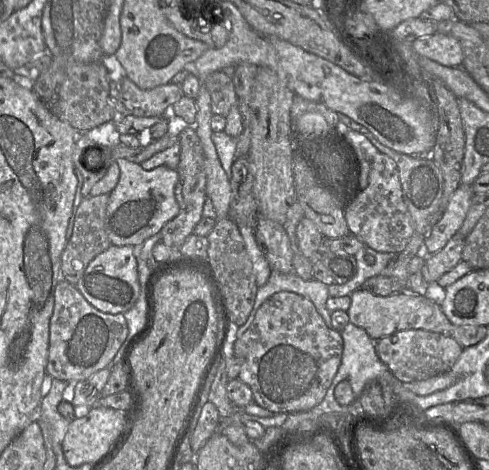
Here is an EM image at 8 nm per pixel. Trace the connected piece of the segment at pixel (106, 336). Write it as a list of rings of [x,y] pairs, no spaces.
[[[61,279],[54,292],[54,308],[49,324],[49,352],[46,374],[66,382],[79,382],[111,367],[111,361],[128,335],[123,313],[104,313],[92,306],[76,289]]]

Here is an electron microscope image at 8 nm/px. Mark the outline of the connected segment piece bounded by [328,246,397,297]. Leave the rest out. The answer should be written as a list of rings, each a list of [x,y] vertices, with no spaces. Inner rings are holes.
[[[364,246],[355,255],[357,271],[354,277],[345,284],[332,284],[328,286],[329,297],[350,296],[361,287],[369,278],[380,275],[381,271],[394,260],[397,254],[377,252]]]

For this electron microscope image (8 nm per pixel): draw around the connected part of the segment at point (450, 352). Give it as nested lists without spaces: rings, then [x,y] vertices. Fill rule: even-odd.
[[[422,329],[403,330],[374,341],[378,357],[402,383],[425,380],[450,371],[464,349],[453,338]]]

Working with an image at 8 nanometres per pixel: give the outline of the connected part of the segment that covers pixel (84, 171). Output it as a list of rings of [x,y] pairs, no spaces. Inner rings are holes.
[[[84,133],[77,135],[73,148],[73,164],[83,177],[81,195],[89,196],[93,185],[107,172],[111,162],[112,148],[90,140]]]

